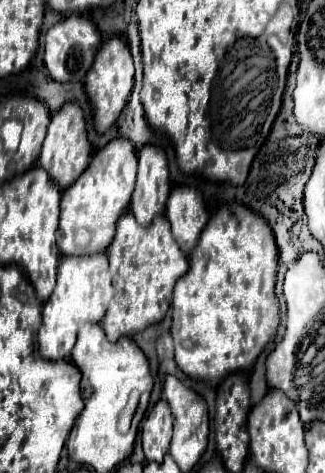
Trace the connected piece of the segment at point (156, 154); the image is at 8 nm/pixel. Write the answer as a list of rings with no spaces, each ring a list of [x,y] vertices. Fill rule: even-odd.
[[[144,146],[138,150],[138,180],[130,202],[130,212],[136,216],[138,224],[150,226],[156,216],[162,216],[168,194],[170,180],[166,154],[162,148]]]

